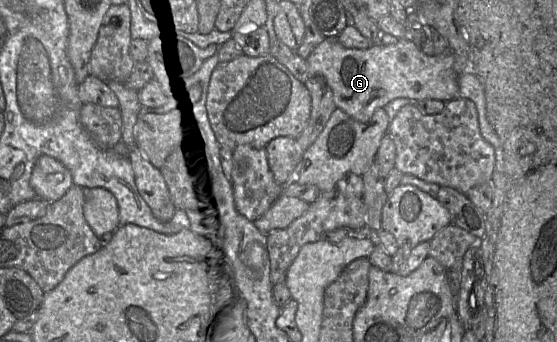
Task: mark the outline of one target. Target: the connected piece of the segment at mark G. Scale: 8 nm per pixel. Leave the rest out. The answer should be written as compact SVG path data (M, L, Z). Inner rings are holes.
M326 38L306 58L310 75L321 76L331 89L336 108L348 114L353 120L367 123L377 109L389 102L406 98L412 102L429 99L448 102L459 97L459 74L454 70L454 56L445 52L438 56L426 55L419 46L407 39L399 39L391 44L373 43L367 49L344 47L336 38Z

